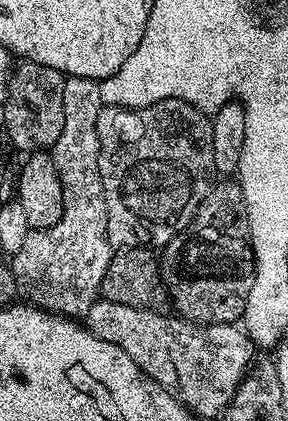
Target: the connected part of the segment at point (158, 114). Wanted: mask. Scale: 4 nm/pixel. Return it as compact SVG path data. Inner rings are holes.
M175 97L164 99L160 103L151 105L148 109L125 109L111 105L103 107L98 116L98 166L100 167L98 180L106 207L106 237L110 240L111 246L117 247L119 250L154 247L150 245L165 247L177 233L190 226L200 203L206 198L206 192L210 189L212 178L215 176L214 160L212 159L213 126L213 120L205 112Z

